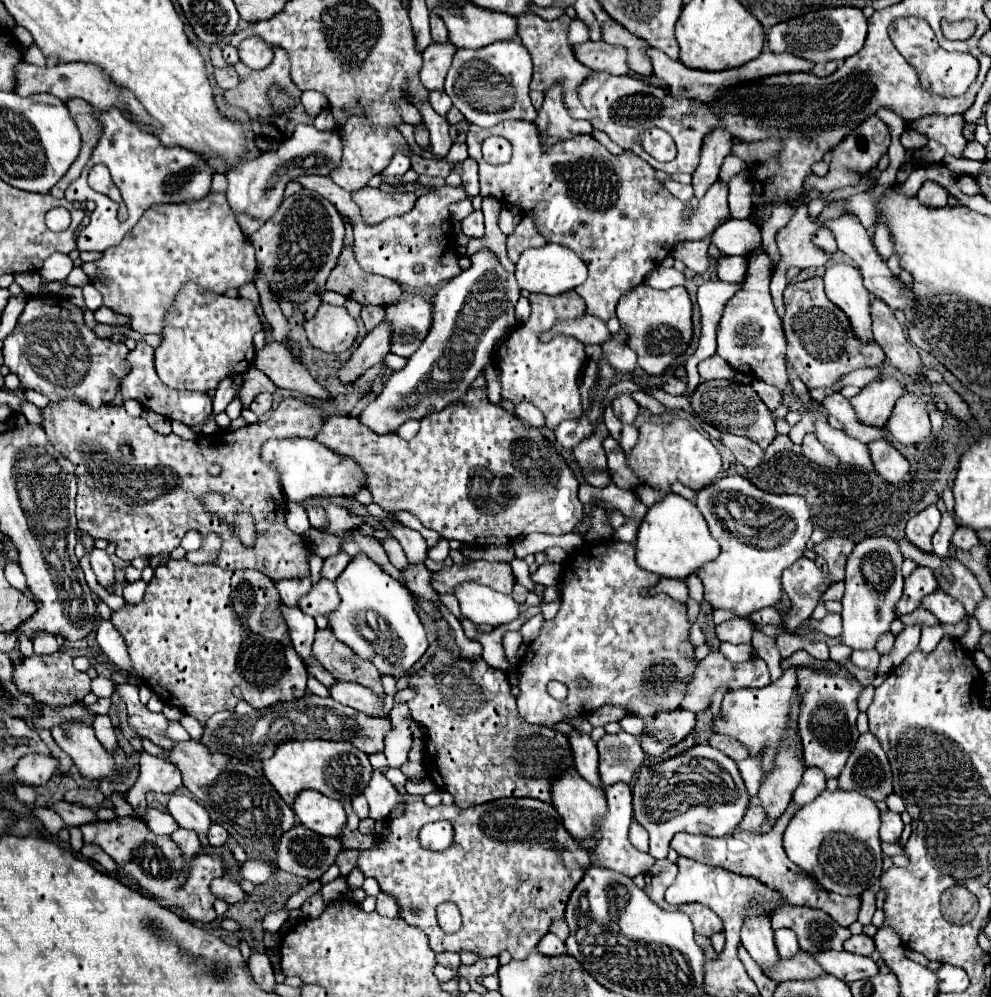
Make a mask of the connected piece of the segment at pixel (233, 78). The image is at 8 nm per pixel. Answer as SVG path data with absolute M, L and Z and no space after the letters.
M229 68L229 70L215 70L213 76L215 76L215 82L217 82L223 90L235 88L235 86L239 84L239 76L237 76L237 72L235 72L233 68Z

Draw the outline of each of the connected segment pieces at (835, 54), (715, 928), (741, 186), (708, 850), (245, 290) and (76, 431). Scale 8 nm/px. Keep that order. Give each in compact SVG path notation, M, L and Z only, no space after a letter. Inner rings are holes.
M831 6L831 8L821 8L817 12L791 18L785 22L779 22L767 32L767 50L781 54L789 52L795 56L801 56L813 64L819 62L843 62L845 58L857 54L863 48L867 36L867 18L859 8L853 6Z
M685 904L685 906L677 908L677 910L685 912L691 918L697 934L703 934L703 936L711 938L713 934L723 930L723 922L719 920L719 916L713 910L705 908L703 904Z
M743 170L729 182L729 210L731 218L749 218L751 216L751 178Z
M789 806L783 816L775 822L775 826L769 832L749 832L749 830L741 830L735 834L727 834L721 838L713 838L713 836L695 836L695 834L677 834L671 840L671 848L679 852L679 856L685 858L693 858L697 862L703 862L707 866L721 866L729 872L735 874L743 874L743 876L755 876L761 882L765 882L769 888L779 890L785 900L793 906L809 906L809 908L817 908L823 910L825 914L829 914L837 924L841 926L851 926L857 920L857 912L861 908L861 900L859 898L849 898L849 896L839 896L839 894L831 894L825 892L825 888L821 888L811 876L807 876L805 872L801 872L801 868L797 868L785 854L783 850L783 832L789 824L789 820L793 818L793 814L797 812L795 806Z
M254 282L245 284L245 286L239 288L238 295L251 300L251 302L253 302L253 306L255 306L255 310L259 308L259 294L257 294L257 288L255 288Z
M285 398L279 402L279 406L273 410L275 416L271 416L265 422L249 424L243 426L235 432L215 432L211 436L205 436L201 440L185 440L177 434L159 434L155 432L143 418L133 418L125 412L123 406L103 406L99 410L89 408L85 402L79 400L61 400L61 402L51 402L47 408L43 408L45 422L43 430L49 436L49 442L57 452L61 452L71 464L75 466L77 472L77 522L79 530L91 534L93 538L105 538L105 540L115 540L117 550L115 554L121 560L133 560L137 556L143 558L153 558L163 552L173 552L183 534L191 528L207 534L207 532L217 532L223 538L223 550L219 554L217 566L223 570L243 570L243 568L253 568L269 576L271 580L291 580L291 578L305 578L309 576L309 554L311 548L307 540L301 534L295 534L293 530L287 528L285 524L285 494L281 492L281 480L277 476L277 470L271 464L265 464L261 460L261 448L269 438L313 438L321 426L321 408L299 400L299 398ZM219 466L221 474L211 476L209 468ZM207 492L217 492L223 496L233 496L237 498L243 508L253 516L253 524L257 528L257 540L253 548L245 548L233 528L225 524L225 520L217 520L211 512L205 512L205 504L201 502L201 496Z

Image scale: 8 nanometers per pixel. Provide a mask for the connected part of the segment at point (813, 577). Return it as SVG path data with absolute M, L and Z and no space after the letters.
M801 558L785 570L781 584L791 600L791 608L783 616L783 624L787 628L787 634L795 634L801 622L811 618L815 606L823 596L823 592L819 590L823 586L823 574L813 560Z

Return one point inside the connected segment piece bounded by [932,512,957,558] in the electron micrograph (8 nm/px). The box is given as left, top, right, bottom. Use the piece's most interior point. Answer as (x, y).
(941, 539)

